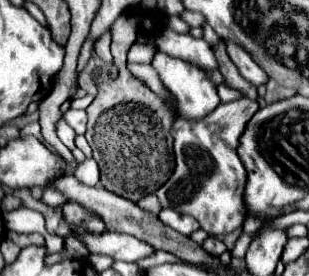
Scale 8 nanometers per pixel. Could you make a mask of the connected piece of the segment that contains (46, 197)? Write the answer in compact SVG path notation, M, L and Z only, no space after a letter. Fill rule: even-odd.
M47 187L43 191L42 201L52 207L61 207L68 199L56 189Z

